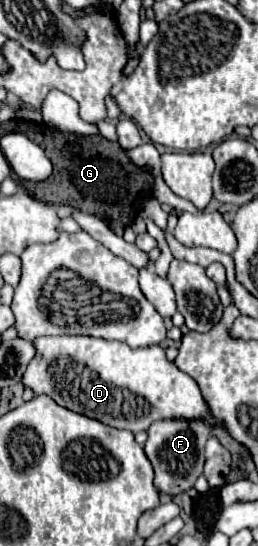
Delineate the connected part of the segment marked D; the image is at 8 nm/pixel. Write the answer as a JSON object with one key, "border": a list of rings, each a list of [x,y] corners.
{"border":[[[46,336],[34,340],[36,356],[32,358],[22,382],[24,386],[32,388],[34,394],[48,394],[60,406],[94,418],[112,428],[126,428],[130,432],[148,430],[148,426],[156,420],[202,420],[208,428],[222,428],[226,430],[224,420],[212,414],[204,394],[200,392],[194,378],[182,374],[174,362],[170,362],[160,346],[146,346],[130,350],[122,342],[110,342],[92,336]]]}

